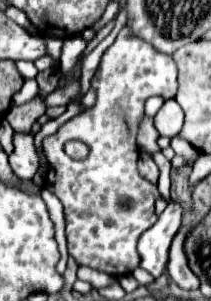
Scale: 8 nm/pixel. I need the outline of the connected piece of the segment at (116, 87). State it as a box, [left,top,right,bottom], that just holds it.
[44,28,178,278]

